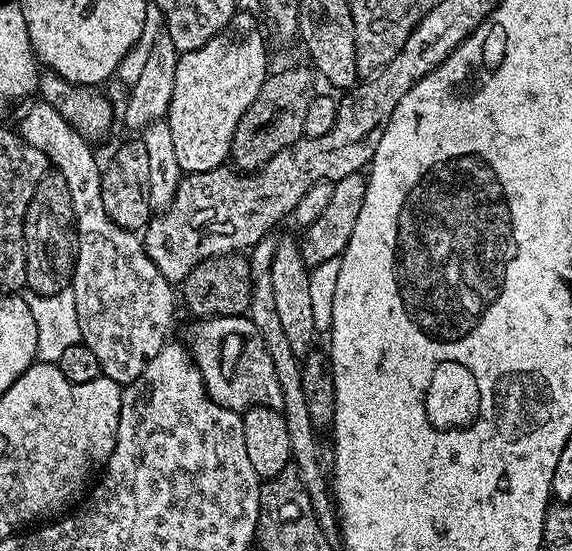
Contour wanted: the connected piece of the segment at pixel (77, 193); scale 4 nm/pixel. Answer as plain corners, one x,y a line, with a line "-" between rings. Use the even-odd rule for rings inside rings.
36,99
32,103
20,117
19,132
27,145
45,153
49,162
66,179
66,187
70,187
76,220
76,270
72,272
70,288
74,293
82,341
97,356
101,374
123,387
133,382
146,369
150,359
154,359
162,346
167,344
178,297
176,293
176,297
172,294
173,282
164,278
158,267
154,267
150,255
144,249
143,240
133,230
118,227
118,223
114,223
114,219
110,219
110,215
106,213
106,206
102,203
102,165
96,162
96,157
92,154
93,146
88,138
81,135
47,101

